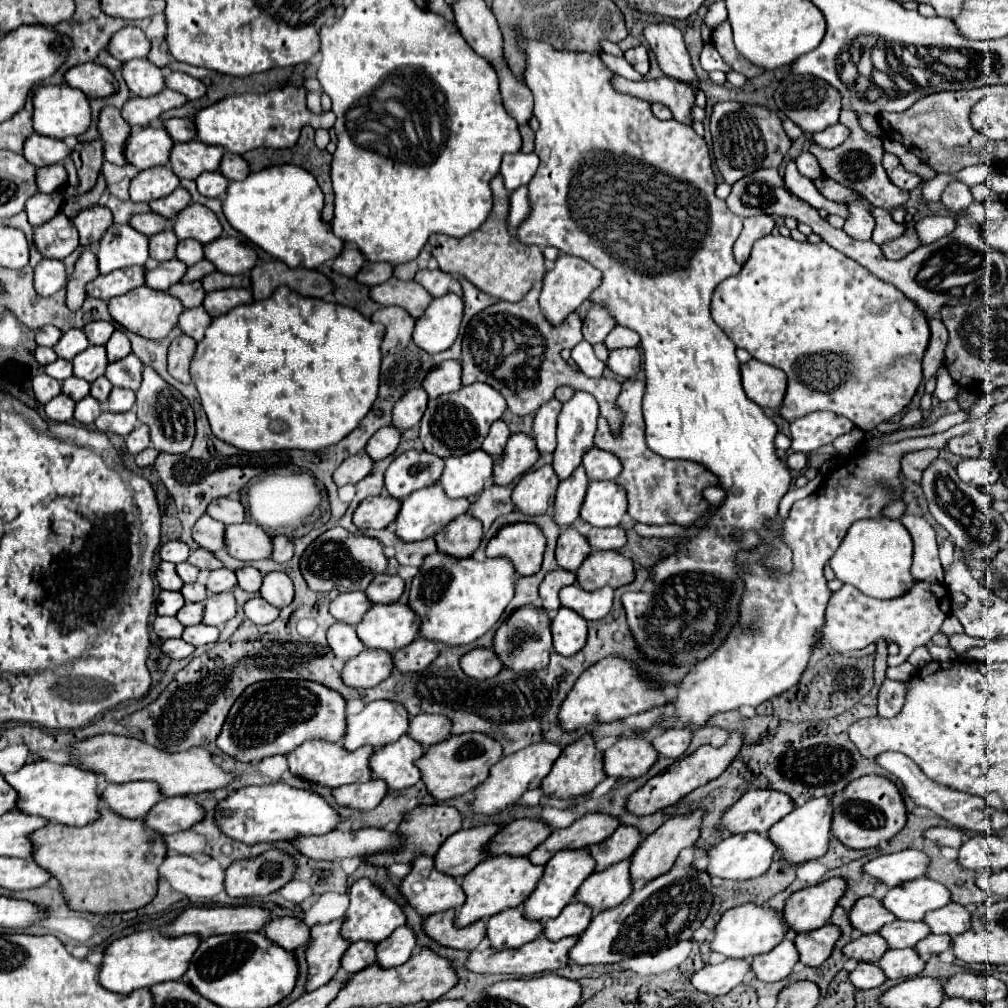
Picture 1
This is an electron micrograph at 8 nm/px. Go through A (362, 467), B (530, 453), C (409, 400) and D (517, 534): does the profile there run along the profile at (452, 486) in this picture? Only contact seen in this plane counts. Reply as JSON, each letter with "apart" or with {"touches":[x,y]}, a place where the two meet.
{"A":"apart","B":{"touches":[492,469]},"C":"apart","D":"apart"}

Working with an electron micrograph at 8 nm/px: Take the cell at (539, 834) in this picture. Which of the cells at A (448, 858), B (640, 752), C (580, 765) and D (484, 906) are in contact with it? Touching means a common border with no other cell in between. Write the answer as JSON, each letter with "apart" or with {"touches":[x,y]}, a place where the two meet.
{"A":{"touches":[493,836]},"B":"apart","C":"apart","D":{"touches":[507,854]}}

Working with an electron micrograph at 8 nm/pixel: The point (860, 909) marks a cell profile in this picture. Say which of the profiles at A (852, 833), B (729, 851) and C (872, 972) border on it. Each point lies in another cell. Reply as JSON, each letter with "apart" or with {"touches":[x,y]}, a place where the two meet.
{"A":"apart","B":"apart","C":"apart"}

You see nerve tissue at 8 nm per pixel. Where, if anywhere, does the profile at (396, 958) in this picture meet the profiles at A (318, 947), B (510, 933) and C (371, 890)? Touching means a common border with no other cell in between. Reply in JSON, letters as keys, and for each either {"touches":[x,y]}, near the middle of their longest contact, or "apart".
{"A":"apart","B":"apart","C":{"touches":[391,934]}}

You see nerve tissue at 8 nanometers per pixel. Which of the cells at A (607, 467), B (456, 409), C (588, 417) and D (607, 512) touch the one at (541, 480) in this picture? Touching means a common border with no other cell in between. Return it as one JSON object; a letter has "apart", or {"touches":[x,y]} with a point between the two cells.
{"A":"apart","B":"apart","C":{"touches":[555,472]},"D":"apart"}

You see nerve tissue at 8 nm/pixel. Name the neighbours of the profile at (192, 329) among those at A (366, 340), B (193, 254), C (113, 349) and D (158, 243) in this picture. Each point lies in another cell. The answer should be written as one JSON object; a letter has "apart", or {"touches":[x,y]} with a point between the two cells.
{"A":{"touches":[206,330]},"B":"apart","C":"apart","D":"apart"}

